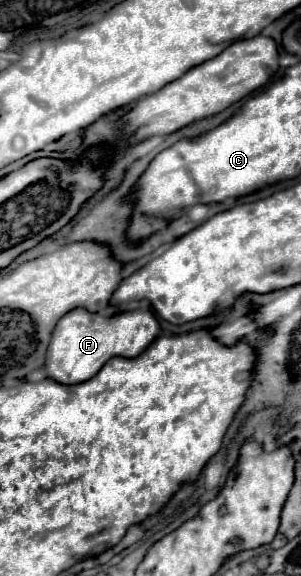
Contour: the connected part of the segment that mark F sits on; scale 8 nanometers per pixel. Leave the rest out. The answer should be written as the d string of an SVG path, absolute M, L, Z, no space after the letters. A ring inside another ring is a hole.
M74 309L54 327L46 351L44 371L50 379L64 385L84 383L92 379L112 357L138 357L156 339L158 331L160 325L152 311L126 311L112 317L102 317L98 313L88 313L86 309Z

